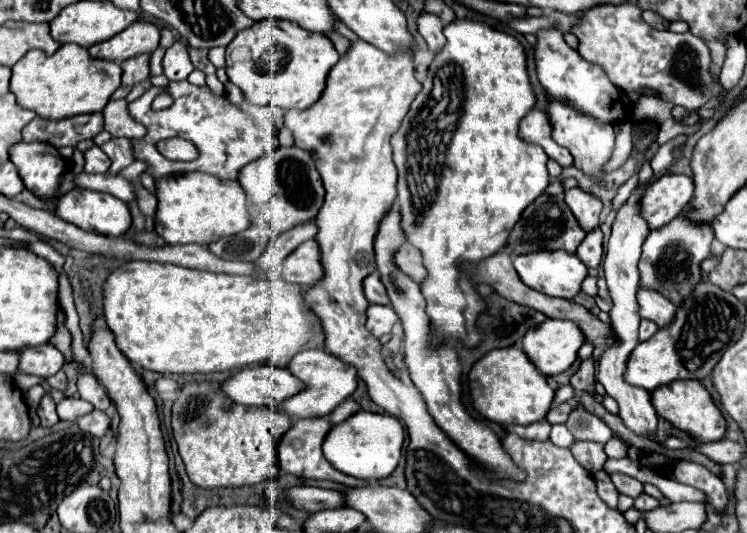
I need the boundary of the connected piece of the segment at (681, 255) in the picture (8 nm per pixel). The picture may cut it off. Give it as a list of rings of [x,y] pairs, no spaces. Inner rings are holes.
[[[682,212],[678,220],[672,220],[670,224],[666,224],[666,228],[650,232],[644,242],[644,252],[638,264],[640,284],[646,284],[648,288],[662,292],[668,300],[672,300],[678,306],[678,300],[690,294],[694,290],[694,284],[700,282],[698,264],[710,256],[712,238],[714,238],[712,228],[690,222],[686,218],[686,212]]]

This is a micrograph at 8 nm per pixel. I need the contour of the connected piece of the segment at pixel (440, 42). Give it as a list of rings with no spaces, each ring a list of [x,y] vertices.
[[[424,12],[422,18],[418,18],[418,32],[426,40],[430,54],[438,54],[438,50],[446,44],[446,38],[442,34],[442,28],[444,28],[442,22],[434,14]]]

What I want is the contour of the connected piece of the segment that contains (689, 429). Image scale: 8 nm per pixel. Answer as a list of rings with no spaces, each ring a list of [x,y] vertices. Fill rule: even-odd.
[[[678,380],[674,384],[666,384],[652,392],[652,404],[664,420],[668,420],[674,428],[690,434],[698,442],[716,442],[726,434],[726,418],[720,408],[714,404],[706,386],[698,380]]]

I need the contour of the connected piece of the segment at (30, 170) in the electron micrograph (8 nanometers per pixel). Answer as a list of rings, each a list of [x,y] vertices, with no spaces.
[[[22,142],[10,148],[10,160],[16,164],[24,186],[32,194],[44,202],[56,198],[66,172],[66,160],[60,156],[58,148],[40,142]]]

